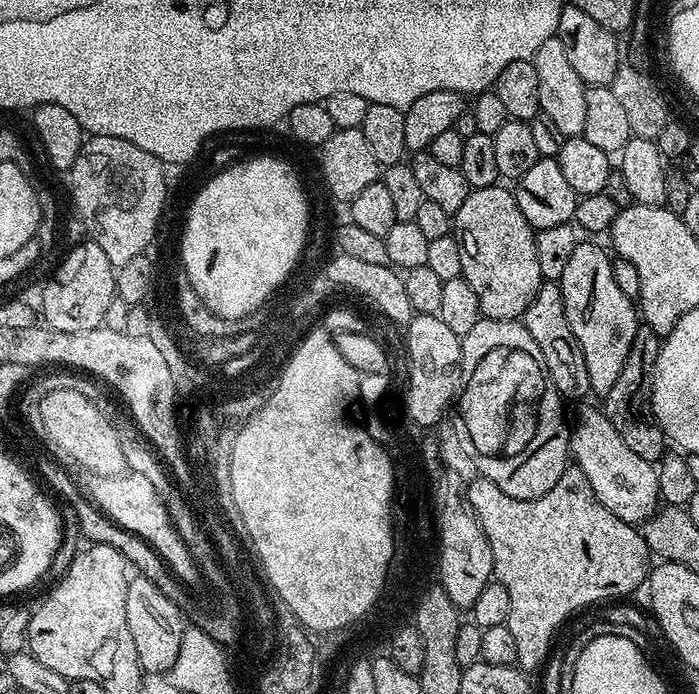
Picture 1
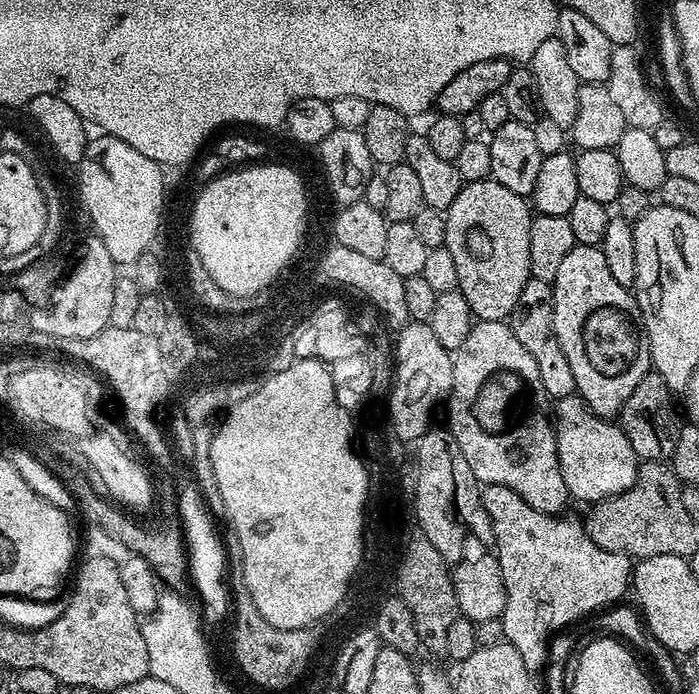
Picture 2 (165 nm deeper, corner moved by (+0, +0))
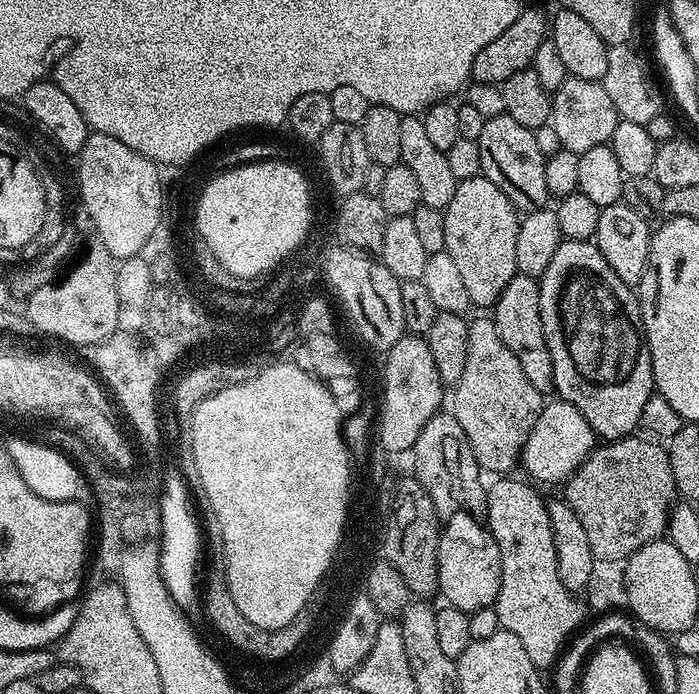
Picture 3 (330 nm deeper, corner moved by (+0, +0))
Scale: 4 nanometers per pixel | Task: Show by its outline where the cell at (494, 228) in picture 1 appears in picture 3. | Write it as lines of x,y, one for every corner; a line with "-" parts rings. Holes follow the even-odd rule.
481,174
459,181
454,198
450,198
450,206
442,211
446,222
444,251
454,258
473,305
480,310
491,309
498,302
502,290
506,290
510,278
518,274
514,258
521,222
518,209
506,194
502,194
502,190
498,190
498,186
494,186
494,182

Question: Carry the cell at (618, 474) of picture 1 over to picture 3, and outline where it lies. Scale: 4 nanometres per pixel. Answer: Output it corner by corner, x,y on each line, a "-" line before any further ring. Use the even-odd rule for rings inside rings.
552,398
545,403
538,422
534,422
534,430
530,430
530,438
526,438
520,464
529,472
527,475
533,481
541,480
541,482
536,481
541,485
560,486
567,481
568,477
577,472
580,465
584,463
584,459
590,455
593,448
597,447
597,444
597,434
590,426
590,422
582,418
578,406
570,406
570,402

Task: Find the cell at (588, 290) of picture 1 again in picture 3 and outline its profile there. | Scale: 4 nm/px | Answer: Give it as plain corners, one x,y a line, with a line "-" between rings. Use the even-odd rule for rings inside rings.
563,239
560,241
558,251
554,253
554,259
550,266
546,266
543,276
539,277
540,285
540,309
542,310
542,330
546,334
546,346
550,350
550,362
554,362
554,392
559,399
570,402
570,406
578,406
582,418
590,422
590,426
601,441
611,442
613,440
623,440
625,436
631,436
640,428
642,418
642,406
654,394
652,383
652,363
650,362
650,350
648,349
648,339
644,336
644,323
640,313
640,301
637,293
633,291
629,284
622,282
614,270
602,258
602,254
597,250
595,243
589,241
574,241

